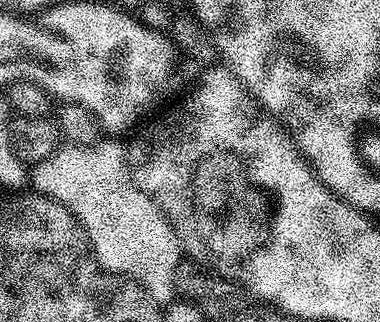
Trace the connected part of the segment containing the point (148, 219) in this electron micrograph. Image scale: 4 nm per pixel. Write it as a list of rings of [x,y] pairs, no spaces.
[[[101,140],[89,146],[61,145],[46,160],[30,170],[30,186],[35,193],[53,198],[78,220],[86,232],[92,255],[103,270],[131,278],[157,304],[173,301],[176,269],[182,247],[176,229],[130,176],[126,146],[120,140]]]

